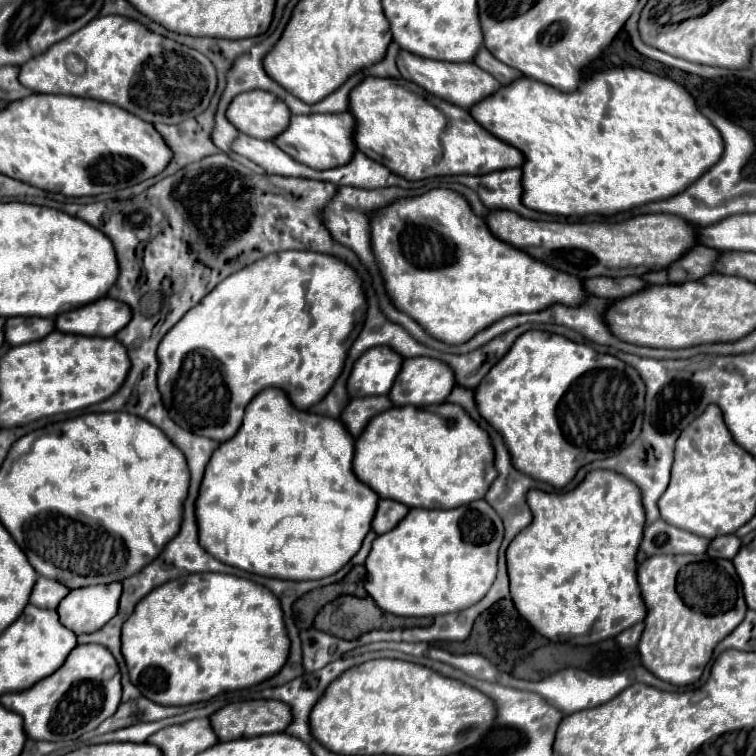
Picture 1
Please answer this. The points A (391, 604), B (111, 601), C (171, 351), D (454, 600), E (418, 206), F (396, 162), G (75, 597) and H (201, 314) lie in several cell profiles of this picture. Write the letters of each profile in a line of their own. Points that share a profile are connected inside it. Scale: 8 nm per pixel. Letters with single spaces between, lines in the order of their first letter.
A D
B G
C H
E
F

